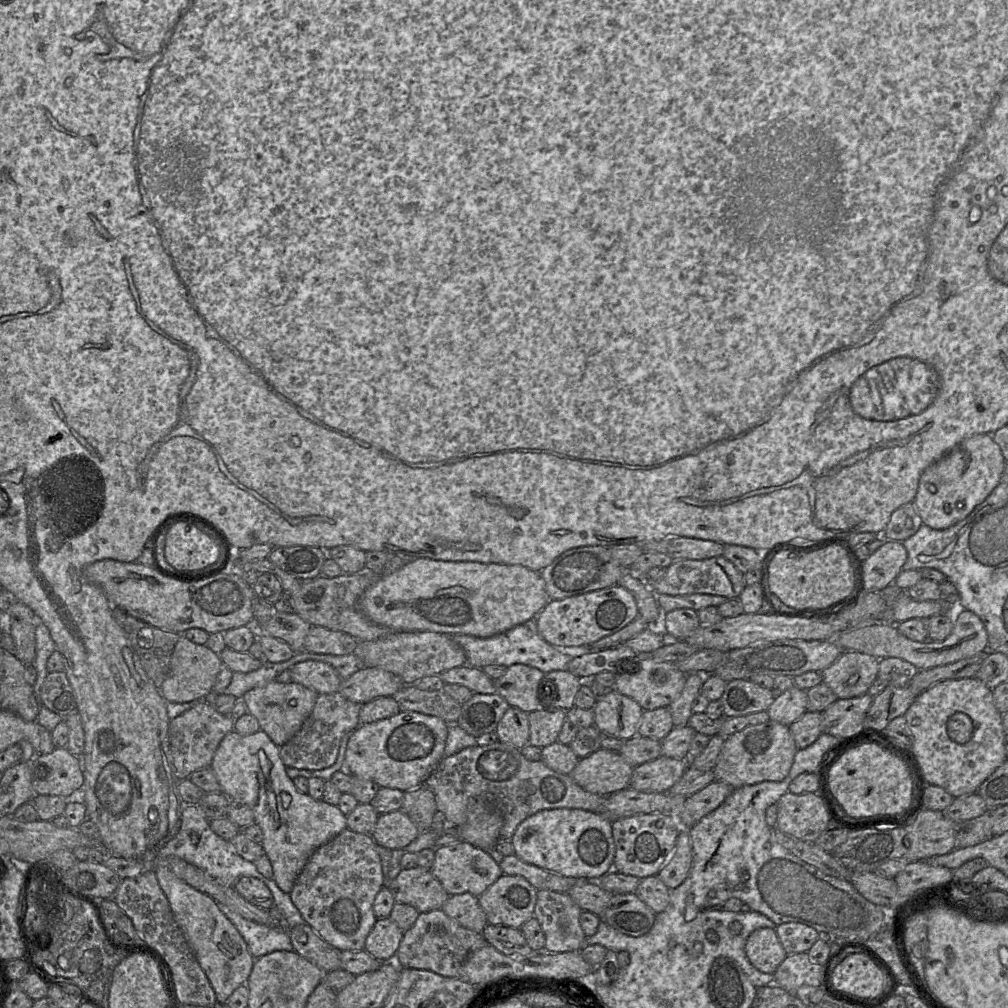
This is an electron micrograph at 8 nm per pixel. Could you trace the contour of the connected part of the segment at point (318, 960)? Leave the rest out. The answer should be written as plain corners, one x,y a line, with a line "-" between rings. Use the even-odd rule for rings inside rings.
308,923
288,929
293,949
324,973
341,969
341,951
327,943

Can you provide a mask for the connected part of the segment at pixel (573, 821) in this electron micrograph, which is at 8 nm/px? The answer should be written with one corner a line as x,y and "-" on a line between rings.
540,810
518,825
511,842
514,854
519,859
562,876
599,880
614,867
616,847
612,835
612,821
588,810

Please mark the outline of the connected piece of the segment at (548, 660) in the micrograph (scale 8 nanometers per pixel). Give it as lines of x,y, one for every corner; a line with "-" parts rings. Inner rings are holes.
534,624
516,625
505,632
488,638
464,634
450,636
464,650
466,663
480,669
487,665
503,665
508,667
513,664
525,664
548,673
556,670
567,670
568,663
571,660
570,655
545,641
535,630

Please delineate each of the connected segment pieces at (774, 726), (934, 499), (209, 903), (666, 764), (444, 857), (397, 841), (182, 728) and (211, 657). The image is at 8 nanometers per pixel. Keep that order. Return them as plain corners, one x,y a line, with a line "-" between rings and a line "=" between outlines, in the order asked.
772,720
749,725
725,738
713,769
714,781
727,783
733,788
764,781
782,781
790,772
797,750
789,726
=
990,434
963,439
921,474
913,504
922,524
943,530
965,519
1001,482
1005,460
=
156,864
154,871
159,885
169,901
174,919
207,976
218,1004
225,1004
235,989
246,984
255,958
249,952
238,929
211,897
178,878
166,866
=
661,755
654,760
635,766
629,787
643,792
668,792
689,767
689,759
=
458,842
434,849
435,858
430,871
440,881
449,895
469,892
479,897
503,875
499,865
485,850
470,843
=
402,810
379,814
371,832
371,837
383,847
401,849
410,844
420,833
420,829
=
206,699
170,720
169,744
179,780
189,778
200,768
211,766
220,742
234,730
234,721
230,715
218,712
=
181,634
172,652
170,670
160,686
160,692
167,702
184,703
203,699
212,693
222,665
219,655
205,644
194,643

